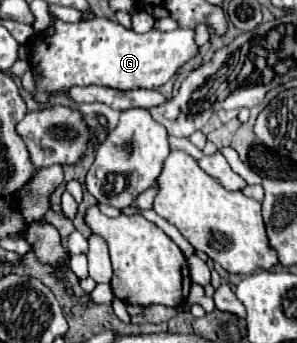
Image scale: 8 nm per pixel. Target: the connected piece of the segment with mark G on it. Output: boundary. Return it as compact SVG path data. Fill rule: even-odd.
M95 18L67 24L55 20L55 34L51 38L33 38L31 66L39 72L39 88L35 90L37 102L47 102L47 92L63 94L69 86L109 86L115 90L159 88L175 76L175 72L193 56L199 54L195 30L177 28L173 32L159 32L151 28L145 34L123 28L121 24Z

